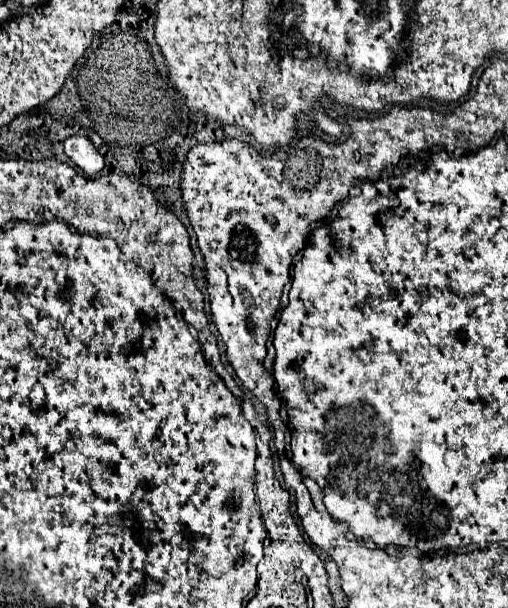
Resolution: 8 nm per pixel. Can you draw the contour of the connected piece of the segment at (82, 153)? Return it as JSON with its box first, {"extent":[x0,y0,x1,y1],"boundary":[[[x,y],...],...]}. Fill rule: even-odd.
{"extent":[65,135,105,177],"boundary":[[[73,135],[65,141],[65,153],[69,155],[69,159],[87,175],[87,177],[95,177],[103,167],[105,161],[99,155],[99,151],[95,149],[95,145],[83,137],[83,135]]]}

